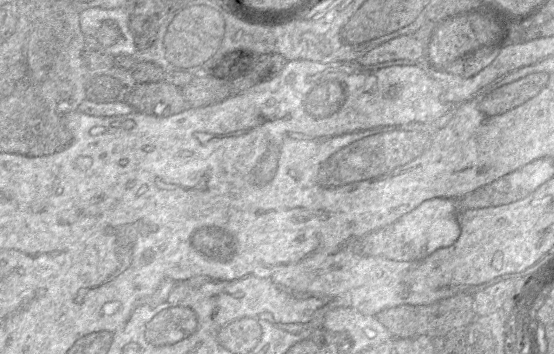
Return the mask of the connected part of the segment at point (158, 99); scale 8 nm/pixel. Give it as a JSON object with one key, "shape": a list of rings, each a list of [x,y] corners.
{"shape":[[[167,81],[137,83],[126,100],[141,113],[170,116],[188,108],[181,89]]]}

